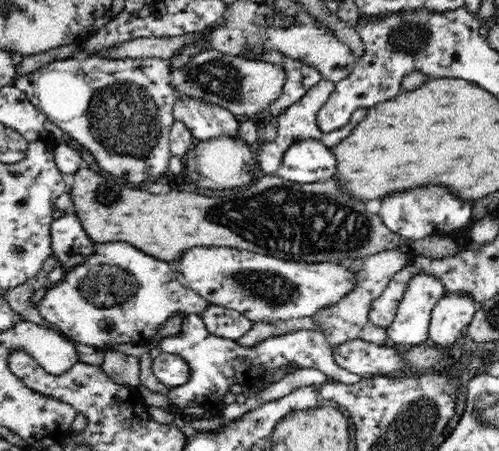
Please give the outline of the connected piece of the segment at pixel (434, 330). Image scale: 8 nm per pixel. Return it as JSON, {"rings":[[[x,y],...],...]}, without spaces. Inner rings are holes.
{"rings":[[[445,294],[433,308],[429,341],[440,349],[450,349],[473,320],[478,308],[479,303],[469,294]]]}

